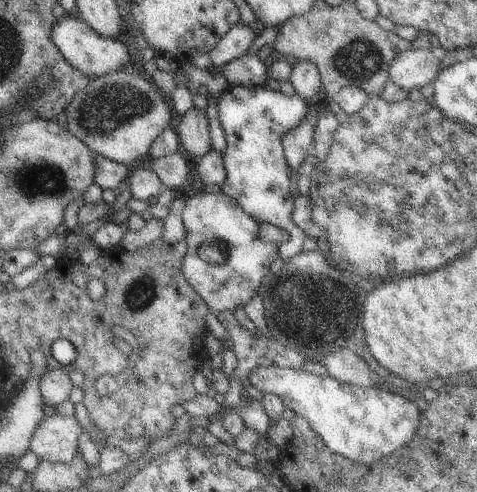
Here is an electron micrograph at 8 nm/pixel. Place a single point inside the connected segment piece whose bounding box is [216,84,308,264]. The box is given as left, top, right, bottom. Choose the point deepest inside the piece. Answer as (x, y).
(258, 177)

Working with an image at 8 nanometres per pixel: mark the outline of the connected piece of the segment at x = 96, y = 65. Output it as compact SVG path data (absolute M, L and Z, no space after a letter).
M66 14L63 18L56 20L51 32L51 39L62 53L62 56L74 68L77 68L85 75L93 75L95 78L103 77L113 72L120 72L131 64L128 49L118 39L118 36L105 37L98 34L89 24L77 17L76 14Z

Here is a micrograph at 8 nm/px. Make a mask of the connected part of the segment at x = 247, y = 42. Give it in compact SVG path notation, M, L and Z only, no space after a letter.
M238 22L218 41L209 56L216 67L224 67L234 59L246 55L256 40L259 38L250 25Z

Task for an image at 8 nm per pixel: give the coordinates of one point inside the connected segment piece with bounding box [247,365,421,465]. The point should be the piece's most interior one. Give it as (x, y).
(364, 424)

